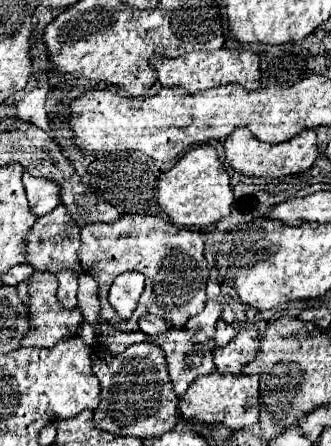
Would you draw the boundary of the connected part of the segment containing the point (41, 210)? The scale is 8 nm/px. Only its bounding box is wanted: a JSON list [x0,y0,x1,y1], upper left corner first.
[23,172,59,216]

